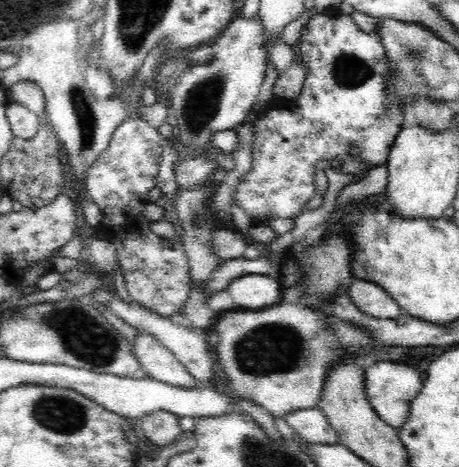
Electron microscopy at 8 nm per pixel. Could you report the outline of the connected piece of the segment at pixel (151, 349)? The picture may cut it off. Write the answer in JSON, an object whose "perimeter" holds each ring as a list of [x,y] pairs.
{"perimeter":[[[137,329],[133,344],[133,353],[141,362],[142,373],[149,378],[170,386],[176,386],[177,388],[197,388],[198,381],[188,373],[184,364],[175,357],[175,354],[172,354],[169,348],[162,346],[160,341],[150,333]]]}

